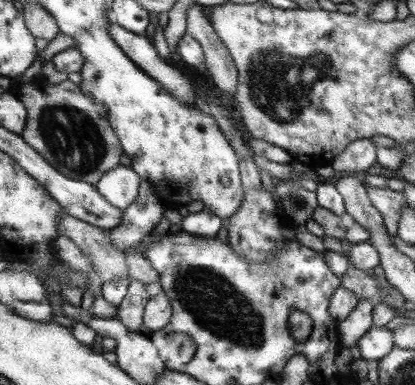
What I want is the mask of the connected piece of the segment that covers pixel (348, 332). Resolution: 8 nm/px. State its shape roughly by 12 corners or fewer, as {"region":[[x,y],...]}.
{"region":[[359,298],[341,321],[343,347],[357,345],[373,325],[375,304]]}

